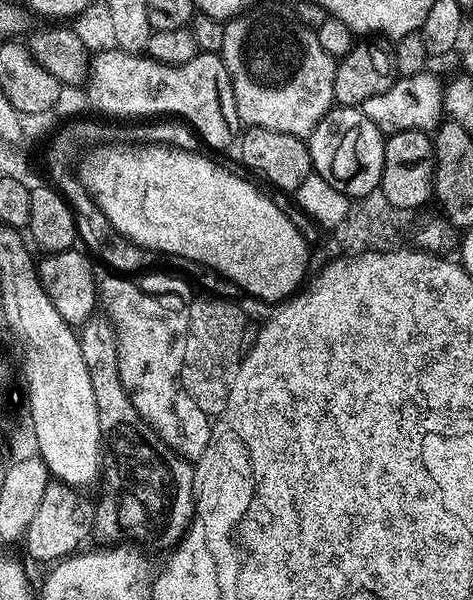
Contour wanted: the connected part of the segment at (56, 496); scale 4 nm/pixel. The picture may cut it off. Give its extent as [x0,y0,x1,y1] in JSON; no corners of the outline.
[25,480,95,563]

